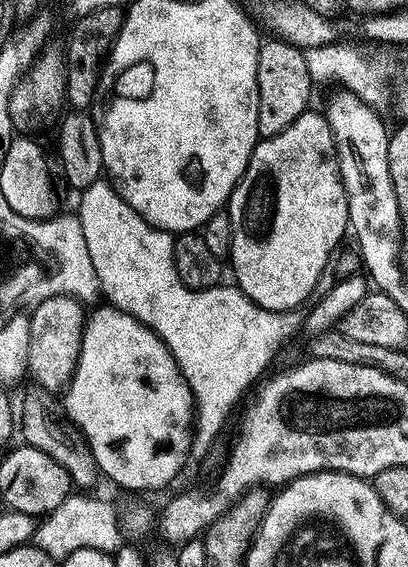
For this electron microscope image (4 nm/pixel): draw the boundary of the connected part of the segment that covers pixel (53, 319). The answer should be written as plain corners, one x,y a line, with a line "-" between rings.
60,294
44,299
30,314
31,342
28,370
41,389
56,394
67,389
77,372
84,329
87,325
85,308
78,298

